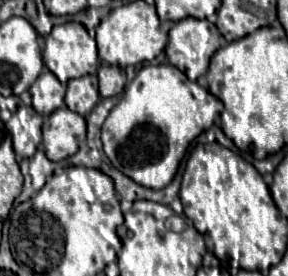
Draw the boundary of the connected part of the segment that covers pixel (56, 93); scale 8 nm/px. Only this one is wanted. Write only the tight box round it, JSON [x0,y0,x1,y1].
[30,69,66,115]

